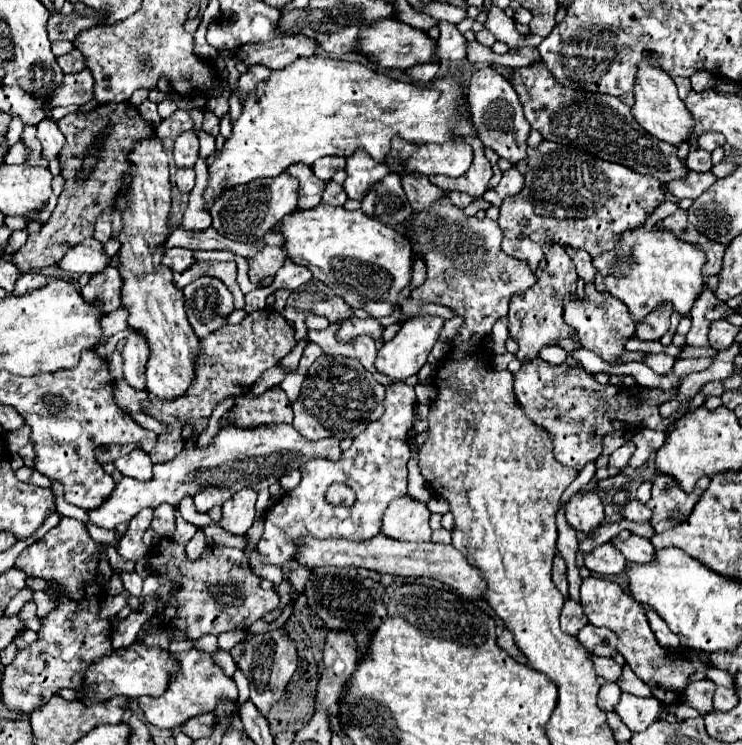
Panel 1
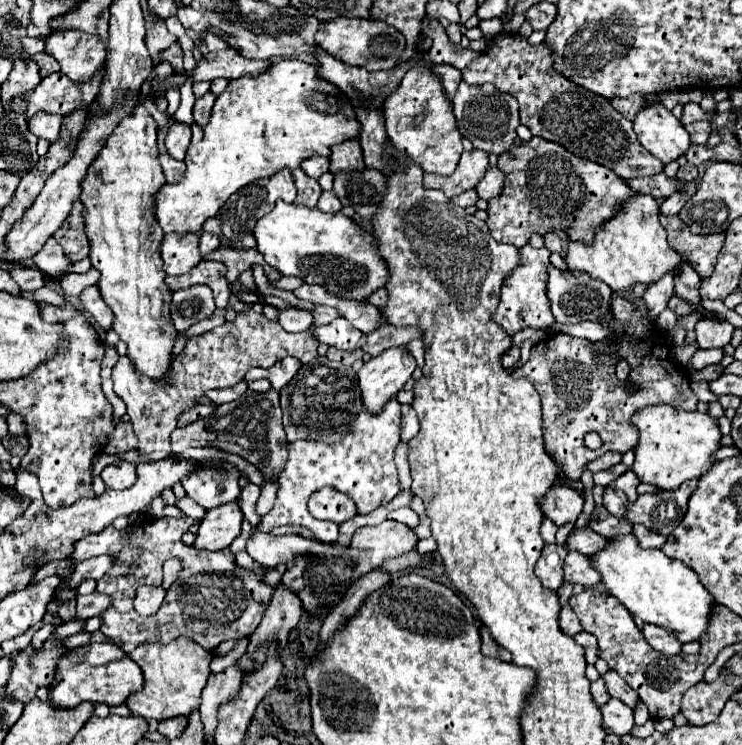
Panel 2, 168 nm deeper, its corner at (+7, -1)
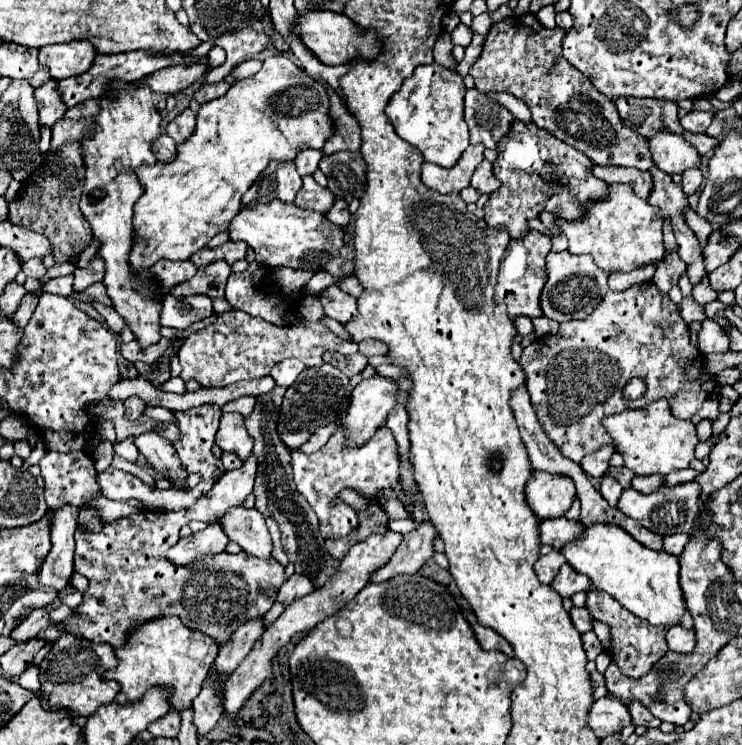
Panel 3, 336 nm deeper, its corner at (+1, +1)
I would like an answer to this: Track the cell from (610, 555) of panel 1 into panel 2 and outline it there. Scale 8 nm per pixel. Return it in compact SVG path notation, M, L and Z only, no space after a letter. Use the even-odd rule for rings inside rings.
M570 551L566 555L566 559L564 559L564 567L562 569L564 569L564 583L570 583L570 585L580 583L586 589L596 587L600 583L598 573L592 569L588 555Z

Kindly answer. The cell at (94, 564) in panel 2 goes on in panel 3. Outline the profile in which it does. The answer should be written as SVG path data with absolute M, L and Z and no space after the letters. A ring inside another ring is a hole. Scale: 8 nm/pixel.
M56 595L50 605L42 607L42 609L34 609L30 613L28 621L24 621L24 625L20 625L20 629L14 629L14 633L10 637L18 639L18 641L26 641L30 637L56 641L59 638L59 634L54 626L50 626L50 611L60 607L60 605L62 605L62 599L60 599L60 595Z

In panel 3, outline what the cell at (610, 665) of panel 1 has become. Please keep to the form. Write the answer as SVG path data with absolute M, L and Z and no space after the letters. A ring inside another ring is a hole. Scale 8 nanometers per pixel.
M632 701L630 703L630 715L632 715L632 723L634 725L644 725L648 729L660 725L660 719L652 717L652 713L640 701Z

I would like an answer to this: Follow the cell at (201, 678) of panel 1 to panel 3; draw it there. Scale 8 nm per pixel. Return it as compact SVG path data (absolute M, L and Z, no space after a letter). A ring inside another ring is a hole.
M160 617L144 625L144 629L136 629L124 649L116 649L120 663L116 669L104 673L104 677L116 679L128 701L140 701L148 689L162 687L170 693L170 709L184 711L192 707L192 699L200 693L218 649L216 641L188 629L178 617Z

